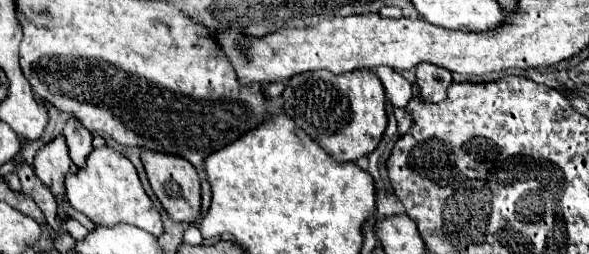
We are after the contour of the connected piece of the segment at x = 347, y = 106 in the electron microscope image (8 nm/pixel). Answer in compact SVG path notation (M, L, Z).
M359 69L343 75L331 71L307 71L287 81L283 91L283 111L321 145L335 161L357 161L373 153L387 127L385 89L371 69Z

